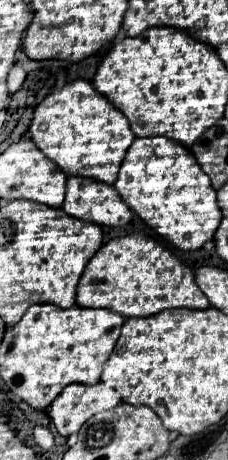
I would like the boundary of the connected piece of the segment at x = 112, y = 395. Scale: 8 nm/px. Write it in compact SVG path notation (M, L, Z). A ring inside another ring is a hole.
M98 382L94 386L70 384L52 402L48 416L52 418L58 434L68 438L70 434L76 434L88 418L114 408L118 402L118 392L106 382Z

